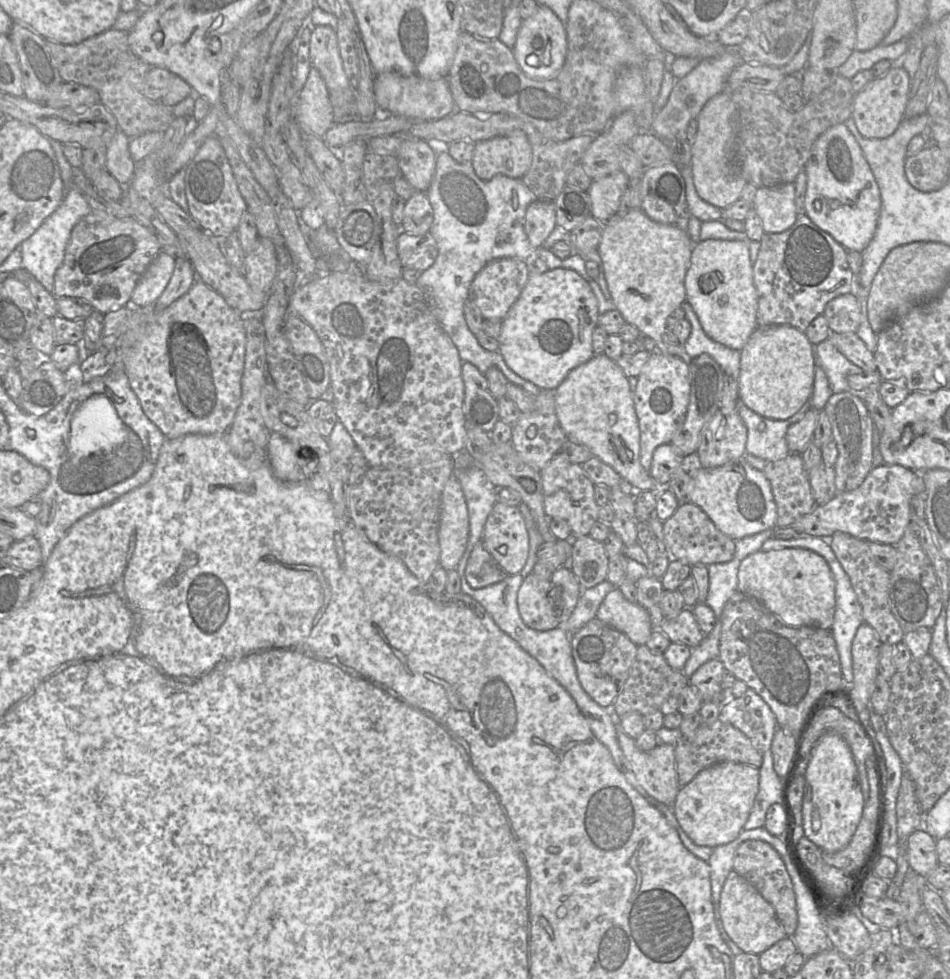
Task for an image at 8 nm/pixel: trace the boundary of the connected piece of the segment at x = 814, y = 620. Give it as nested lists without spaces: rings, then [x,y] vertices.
[[[803,548],[759,550],[741,561],[737,591],[757,599],[790,627],[830,630],[835,612],[835,581],[826,560]]]

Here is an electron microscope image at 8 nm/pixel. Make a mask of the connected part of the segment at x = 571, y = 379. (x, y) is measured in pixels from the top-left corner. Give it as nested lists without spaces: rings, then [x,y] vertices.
[[[596,354],[596,355],[593,355],[588,361],[580,364],[579,366],[575,367],[574,369],[572,369],[568,374],[567,376],[565,377],[565,379],[561,382],[561,384],[555,389],[554,391],[554,398],[555,398],[555,410],[556,410],[556,416],[557,416],[557,419],[559,421],[559,424],[562,428],[562,430],[565,432],[566,436],[567,436],[567,439],[569,441],[572,441],[574,443],[578,443],[578,444],[581,444],[581,445],[584,445],[586,446],[592,456],[594,457],[597,457],[599,458],[601,461],[603,461],[604,463],[606,463],[607,465],[609,465],[610,467],[612,467],[620,476],[621,478],[624,480],[625,483],[628,484],[629,487],[632,487],[636,492],[637,491],[642,491],[642,490],[646,490],[646,491],[656,491],[657,493],[661,491],[662,488],[668,488],[668,487],[659,487],[656,482],[654,481],[654,479],[652,478],[652,476],[650,475],[650,472],[645,470],[643,468],[643,466],[641,465],[640,463],[640,430],[639,430],[639,424],[638,424],[638,419],[637,419],[637,415],[636,415],[636,412],[635,412],[635,407],[634,407],[634,401],[633,401],[633,394],[632,394],[632,391],[630,390],[630,387],[629,387],[629,381],[628,381],[628,378],[624,375],[622,369],[618,366],[618,364],[616,364],[615,361],[611,360],[610,358],[608,358],[605,354]]]

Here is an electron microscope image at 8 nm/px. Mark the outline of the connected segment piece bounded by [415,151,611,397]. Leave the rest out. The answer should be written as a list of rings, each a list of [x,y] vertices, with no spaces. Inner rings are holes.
[[[447,151],[437,154],[435,174],[427,195],[434,213],[429,231],[437,243],[438,255],[434,264],[422,272],[415,284],[424,292],[431,312],[454,343],[462,362],[473,364],[482,374],[491,367],[497,367],[509,382],[536,397],[541,389],[511,370],[500,352],[490,352],[482,348],[470,331],[464,316],[464,304],[468,299],[470,285],[488,263],[497,259],[517,258],[527,261],[541,257],[549,269],[572,269],[585,280],[587,272],[583,264],[586,260],[592,260],[599,266],[596,282],[605,298],[611,299],[598,250],[588,254],[573,253],[567,257],[568,260],[557,259],[551,250],[553,244],[559,240],[571,242],[570,232],[558,225],[544,241],[543,246],[534,248],[524,231],[524,216],[528,205],[535,197],[523,180],[498,174],[491,180],[484,181],[476,175],[471,162],[459,163]],[[499,234],[507,236],[503,245],[496,242]]]

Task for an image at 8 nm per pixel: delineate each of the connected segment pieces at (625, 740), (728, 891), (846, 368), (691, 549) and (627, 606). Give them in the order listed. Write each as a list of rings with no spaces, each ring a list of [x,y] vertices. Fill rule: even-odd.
[[[618,720],[616,731],[619,746],[629,762],[639,784],[647,794],[656,801],[664,805],[672,806],[680,788],[675,764],[675,745],[657,744],[657,746],[650,751],[641,751],[636,746],[635,739],[629,737],[622,730]]]
[[[734,870],[730,871],[722,887],[719,913],[726,933],[745,953],[760,955],[787,936],[772,905]]]
[[[828,339],[815,345],[817,364],[823,369],[833,393],[851,391],[847,377],[861,375],[862,369],[851,363]]]
[[[690,501],[681,502],[673,515],[663,521],[663,537],[670,557],[691,566],[725,563],[734,557],[735,540],[722,533],[707,514]]]
[[[618,588],[605,596],[596,618],[624,633],[637,646],[646,644],[653,632],[646,609],[638,603],[629,602]]]

